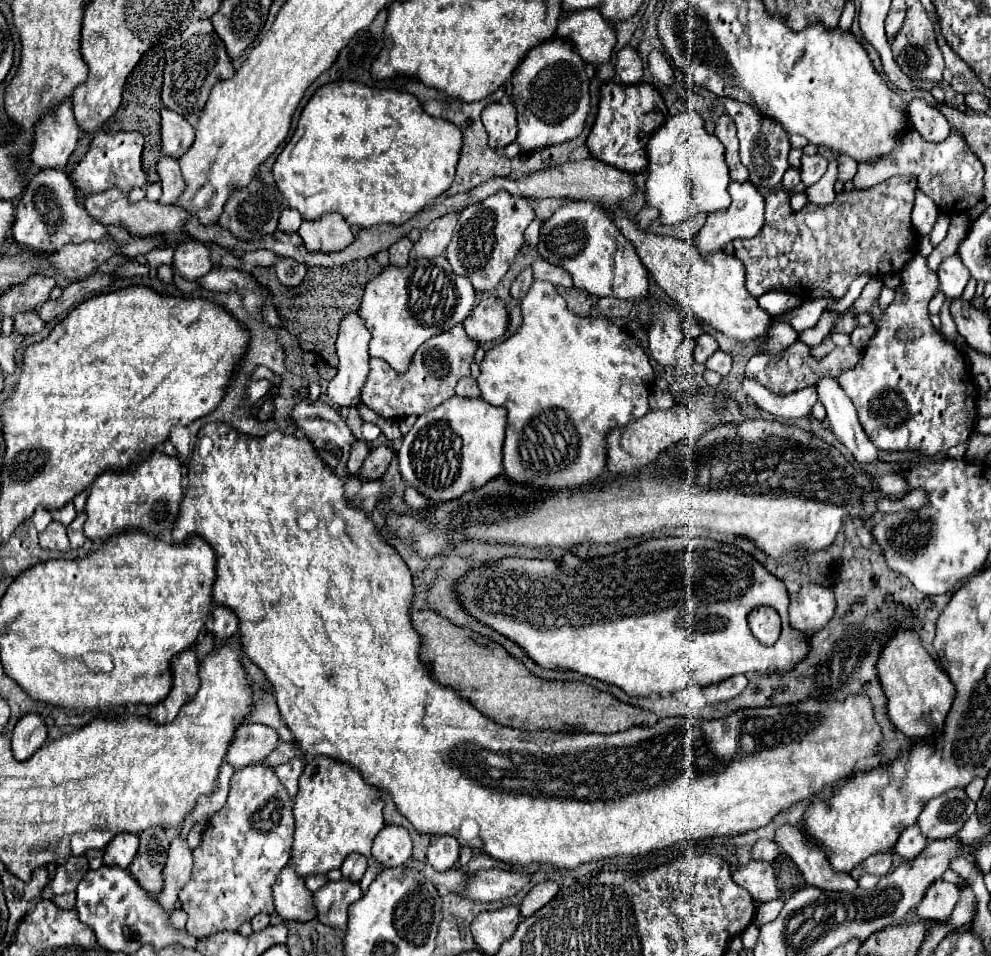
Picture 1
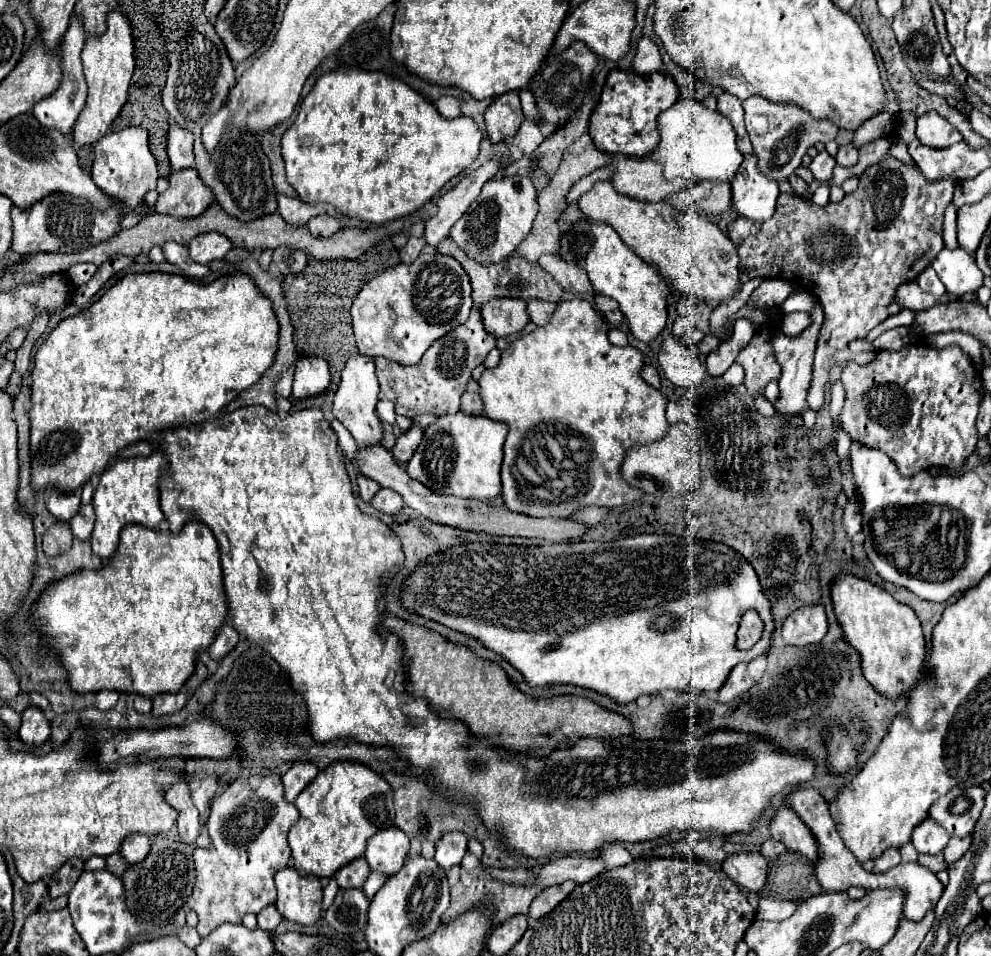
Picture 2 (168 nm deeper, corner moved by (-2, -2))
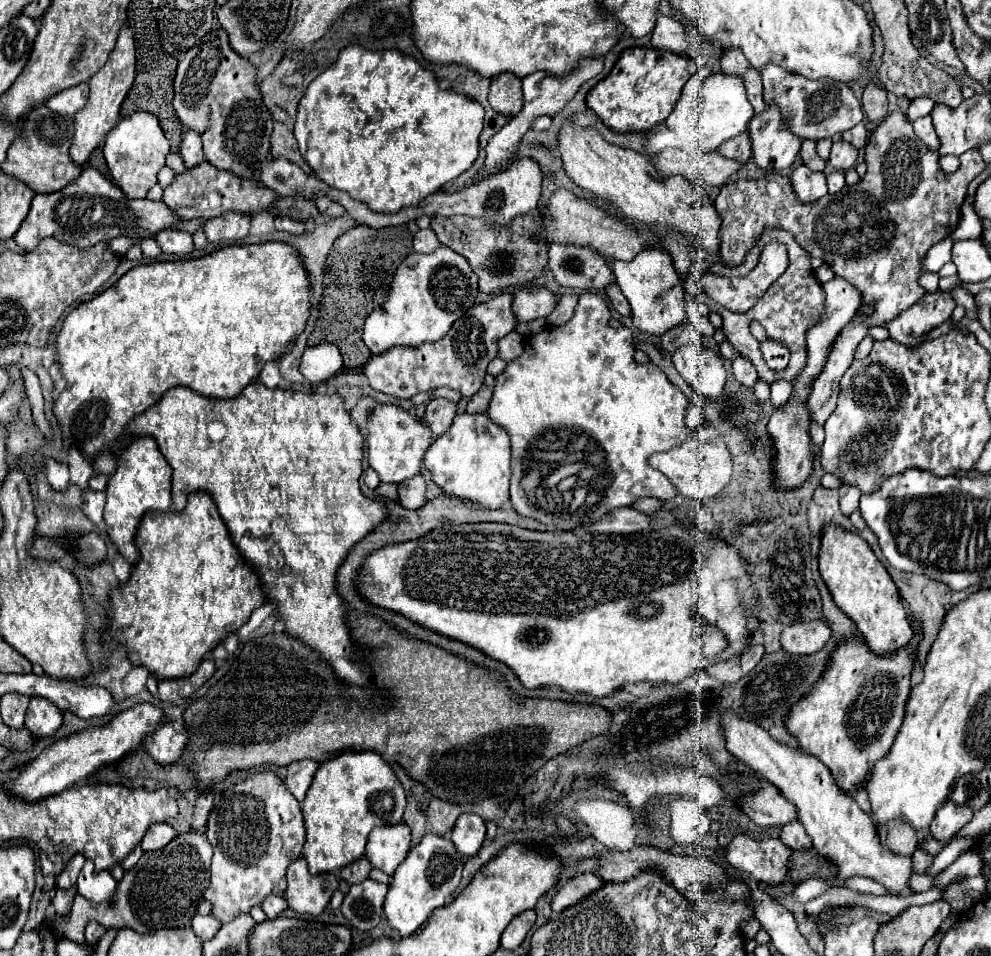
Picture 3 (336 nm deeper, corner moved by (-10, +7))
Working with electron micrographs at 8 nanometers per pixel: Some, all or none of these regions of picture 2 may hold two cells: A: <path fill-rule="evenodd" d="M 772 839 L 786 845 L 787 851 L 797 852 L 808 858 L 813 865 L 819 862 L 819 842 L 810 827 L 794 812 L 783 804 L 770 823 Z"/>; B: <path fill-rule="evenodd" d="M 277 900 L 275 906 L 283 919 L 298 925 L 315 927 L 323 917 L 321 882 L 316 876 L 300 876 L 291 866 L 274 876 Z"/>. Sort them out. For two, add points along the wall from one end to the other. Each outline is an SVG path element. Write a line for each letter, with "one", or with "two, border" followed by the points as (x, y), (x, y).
A: one
B: one

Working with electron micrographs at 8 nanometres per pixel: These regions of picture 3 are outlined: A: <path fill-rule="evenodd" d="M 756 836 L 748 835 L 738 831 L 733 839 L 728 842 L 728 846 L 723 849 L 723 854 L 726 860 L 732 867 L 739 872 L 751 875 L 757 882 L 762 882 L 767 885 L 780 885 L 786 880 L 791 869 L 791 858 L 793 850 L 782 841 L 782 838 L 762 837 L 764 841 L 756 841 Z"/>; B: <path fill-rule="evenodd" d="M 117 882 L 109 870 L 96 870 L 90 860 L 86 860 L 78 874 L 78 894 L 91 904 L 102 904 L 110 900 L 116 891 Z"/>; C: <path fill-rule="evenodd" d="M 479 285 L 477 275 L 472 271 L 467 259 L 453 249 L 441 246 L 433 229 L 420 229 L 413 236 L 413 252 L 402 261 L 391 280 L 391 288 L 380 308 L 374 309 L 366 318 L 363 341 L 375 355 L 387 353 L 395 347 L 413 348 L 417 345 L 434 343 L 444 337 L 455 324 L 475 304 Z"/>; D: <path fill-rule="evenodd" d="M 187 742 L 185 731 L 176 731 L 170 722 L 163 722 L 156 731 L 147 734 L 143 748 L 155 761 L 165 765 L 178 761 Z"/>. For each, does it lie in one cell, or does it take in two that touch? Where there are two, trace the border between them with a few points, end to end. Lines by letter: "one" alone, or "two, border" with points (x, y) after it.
A: one
B: one
C: two, border (441, 246), (428, 253), (413, 252)
D: one

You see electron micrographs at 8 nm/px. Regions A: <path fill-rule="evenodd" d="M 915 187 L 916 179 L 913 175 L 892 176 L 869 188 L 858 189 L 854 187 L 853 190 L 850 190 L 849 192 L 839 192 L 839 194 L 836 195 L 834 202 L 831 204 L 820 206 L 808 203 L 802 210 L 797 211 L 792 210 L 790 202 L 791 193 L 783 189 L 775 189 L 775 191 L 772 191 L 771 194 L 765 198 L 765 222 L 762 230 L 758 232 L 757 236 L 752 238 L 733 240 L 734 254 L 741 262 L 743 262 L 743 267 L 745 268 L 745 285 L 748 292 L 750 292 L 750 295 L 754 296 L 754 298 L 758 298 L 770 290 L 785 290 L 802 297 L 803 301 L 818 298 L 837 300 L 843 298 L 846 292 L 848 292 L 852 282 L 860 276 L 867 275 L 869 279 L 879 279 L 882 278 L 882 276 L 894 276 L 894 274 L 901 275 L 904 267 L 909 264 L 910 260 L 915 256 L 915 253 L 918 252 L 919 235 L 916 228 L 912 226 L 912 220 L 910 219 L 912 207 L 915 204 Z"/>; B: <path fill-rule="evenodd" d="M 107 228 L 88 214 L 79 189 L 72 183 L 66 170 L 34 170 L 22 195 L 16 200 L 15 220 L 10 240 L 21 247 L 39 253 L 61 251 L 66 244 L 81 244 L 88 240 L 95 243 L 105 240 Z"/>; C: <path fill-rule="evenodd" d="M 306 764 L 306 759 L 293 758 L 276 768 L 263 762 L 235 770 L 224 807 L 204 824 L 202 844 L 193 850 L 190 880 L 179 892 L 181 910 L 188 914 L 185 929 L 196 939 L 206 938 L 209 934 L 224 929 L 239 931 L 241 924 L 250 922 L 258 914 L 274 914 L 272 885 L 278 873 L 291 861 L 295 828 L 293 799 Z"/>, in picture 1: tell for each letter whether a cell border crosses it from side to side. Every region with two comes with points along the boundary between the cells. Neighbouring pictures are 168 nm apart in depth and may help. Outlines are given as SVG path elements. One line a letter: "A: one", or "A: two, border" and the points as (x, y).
A: one
B: one
C: two, border (273, 768), (275, 776), (292, 799)

